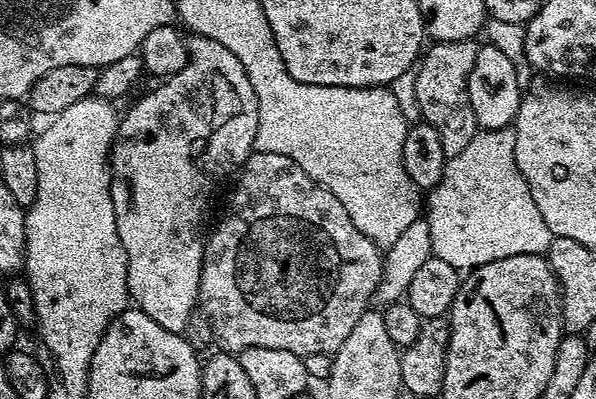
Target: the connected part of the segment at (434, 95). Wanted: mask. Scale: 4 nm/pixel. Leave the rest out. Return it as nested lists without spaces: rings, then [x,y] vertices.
[[[469,39],[444,44],[435,42],[430,46],[432,48],[428,47],[422,53],[417,64],[417,105],[420,106],[420,114],[425,123],[433,126],[433,130],[437,130],[437,134],[441,134],[441,150],[444,157],[450,158],[464,151],[477,133],[473,106],[469,102],[469,70],[473,70],[473,61],[477,59],[477,50],[480,45],[474,39]]]

